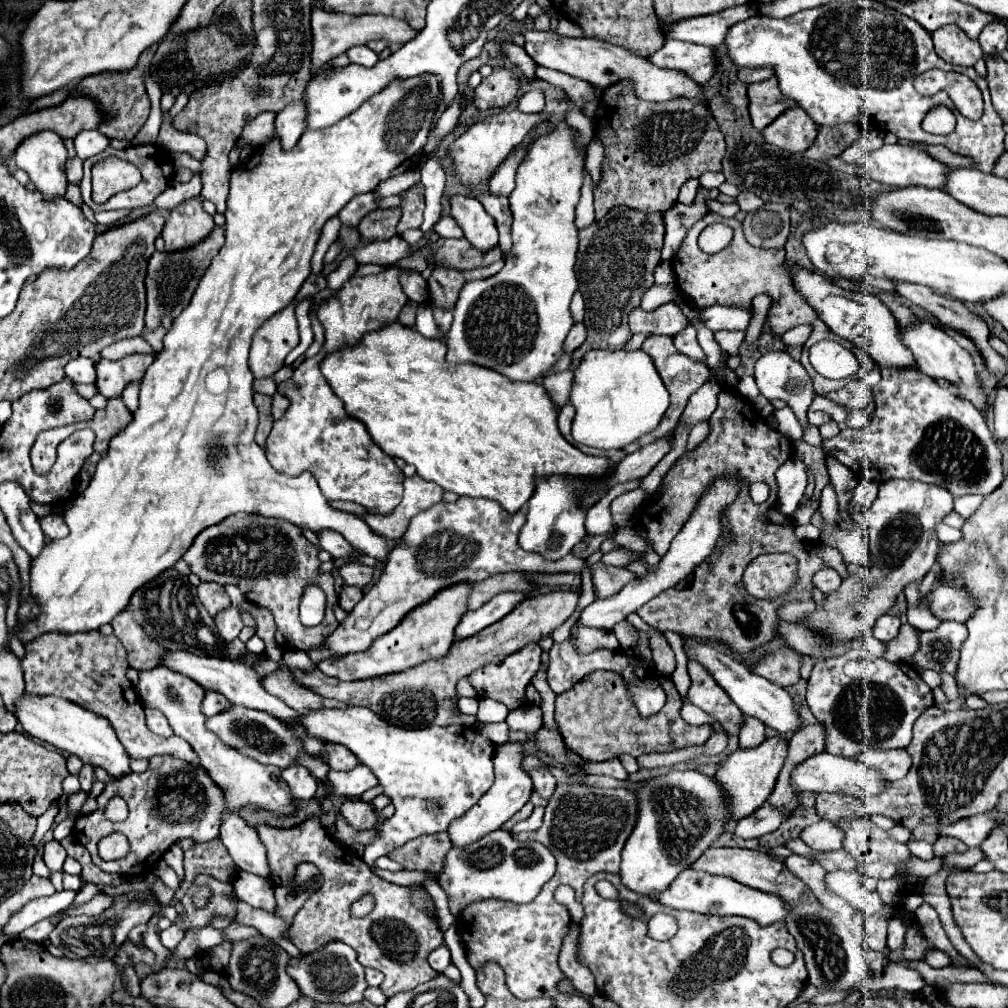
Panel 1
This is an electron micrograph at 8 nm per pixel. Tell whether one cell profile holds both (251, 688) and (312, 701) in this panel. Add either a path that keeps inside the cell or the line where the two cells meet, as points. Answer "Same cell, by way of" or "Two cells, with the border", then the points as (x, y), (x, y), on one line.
Two cells, with the border (259, 676), (260, 682), (268, 694), (277, 696), (300, 714)

